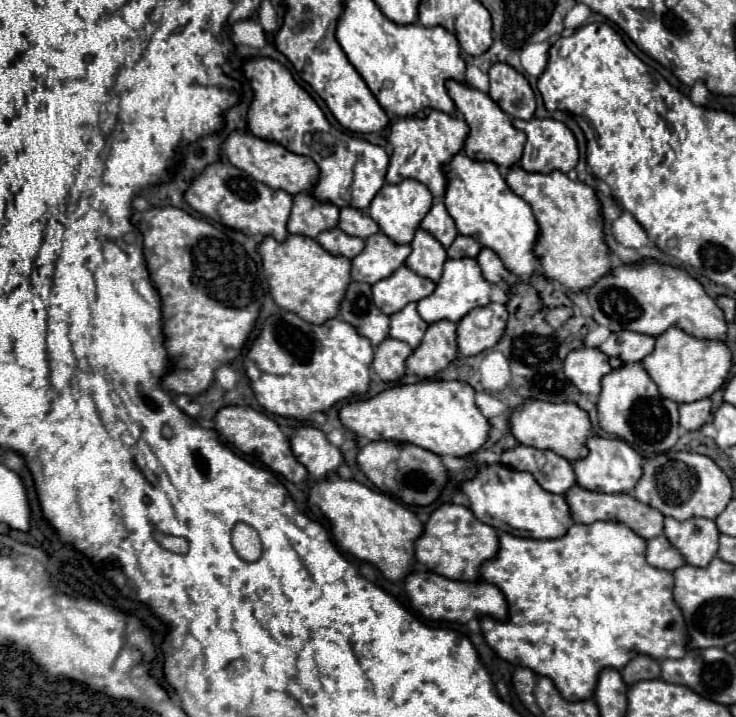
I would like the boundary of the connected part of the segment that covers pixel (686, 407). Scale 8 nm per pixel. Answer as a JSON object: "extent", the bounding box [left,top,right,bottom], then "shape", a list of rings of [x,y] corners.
{"extent":[680,399,712,431],"shape":[[[700,399],[680,405],[680,427],[686,431],[696,431],[712,419],[712,401]]]}

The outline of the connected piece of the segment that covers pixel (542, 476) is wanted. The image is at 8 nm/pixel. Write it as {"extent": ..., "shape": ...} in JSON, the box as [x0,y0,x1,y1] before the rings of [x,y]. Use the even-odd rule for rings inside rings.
{"extent":[502,445,576,495],"shape":[[[520,445],[502,453],[502,465],[532,473],[540,487],[548,493],[566,495],[576,485],[572,463],[564,457],[558,457],[554,451],[540,451]]]}

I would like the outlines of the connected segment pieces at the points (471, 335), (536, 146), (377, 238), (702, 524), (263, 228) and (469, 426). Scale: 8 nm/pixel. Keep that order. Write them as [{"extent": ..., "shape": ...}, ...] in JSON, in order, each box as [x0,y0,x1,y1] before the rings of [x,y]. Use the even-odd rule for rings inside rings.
[{"extent":[458,303,508,357],"shape":[[[490,303],[486,307],[472,309],[458,323],[458,351],[464,357],[478,355],[492,349],[504,335],[508,321],[508,311],[500,303]]]},{"extent":[512,119,578,173],"shape":[[[514,119],[512,121],[516,129],[526,133],[526,145],[524,145],[524,155],[520,161],[520,167],[528,173],[552,173],[552,171],[562,171],[568,173],[570,169],[576,167],[578,163],[578,143],[576,137],[572,135],[572,131],[554,119],[530,119],[530,121],[520,121]]]},{"extent":[352,231,410,285],"shape":[[[380,231],[368,237],[364,251],[352,259],[352,279],[374,285],[402,267],[410,251],[410,245],[396,245]]]},{"extent":[664,517,720,567],"shape":[[[666,517],[664,535],[694,567],[706,567],[718,553],[720,531],[712,519],[676,521]]]},{"extent":[186,163,294,241],"shape":[[[214,163],[206,167],[190,185],[186,191],[186,201],[194,211],[200,215],[212,219],[212,221],[222,221],[222,225],[242,231],[246,235],[264,235],[264,237],[274,237],[276,241],[286,241],[290,235],[286,229],[294,199],[286,191],[276,191],[270,189],[268,185],[254,181],[248,173],[232,167],[230,163]]]},{"extent":[340,381,490,457],"shape":[[[422,381],[382,391],[374,399],[360,399],[340,409],[342,423],[368,441],[402,441],[436,455],[466,457],[476,453],[490,433],[488,419],[474,401],[476,391],[464,381]]]}]

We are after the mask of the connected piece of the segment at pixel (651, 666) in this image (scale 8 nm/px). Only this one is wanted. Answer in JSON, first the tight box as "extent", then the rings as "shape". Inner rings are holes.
{"extent":[622,655,660,685],"shape":[[[636,655],[622,671],[622,679],[626,685],[644,681],[644,679],[658,679],[660,677],[660,665],[656,659],[646,657],[646,655]]]}

